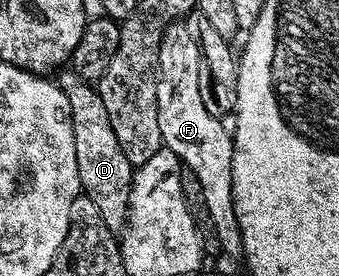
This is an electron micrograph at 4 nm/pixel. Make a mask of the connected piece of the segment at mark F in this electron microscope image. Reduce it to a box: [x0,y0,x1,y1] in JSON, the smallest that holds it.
[156,20,242,260]

